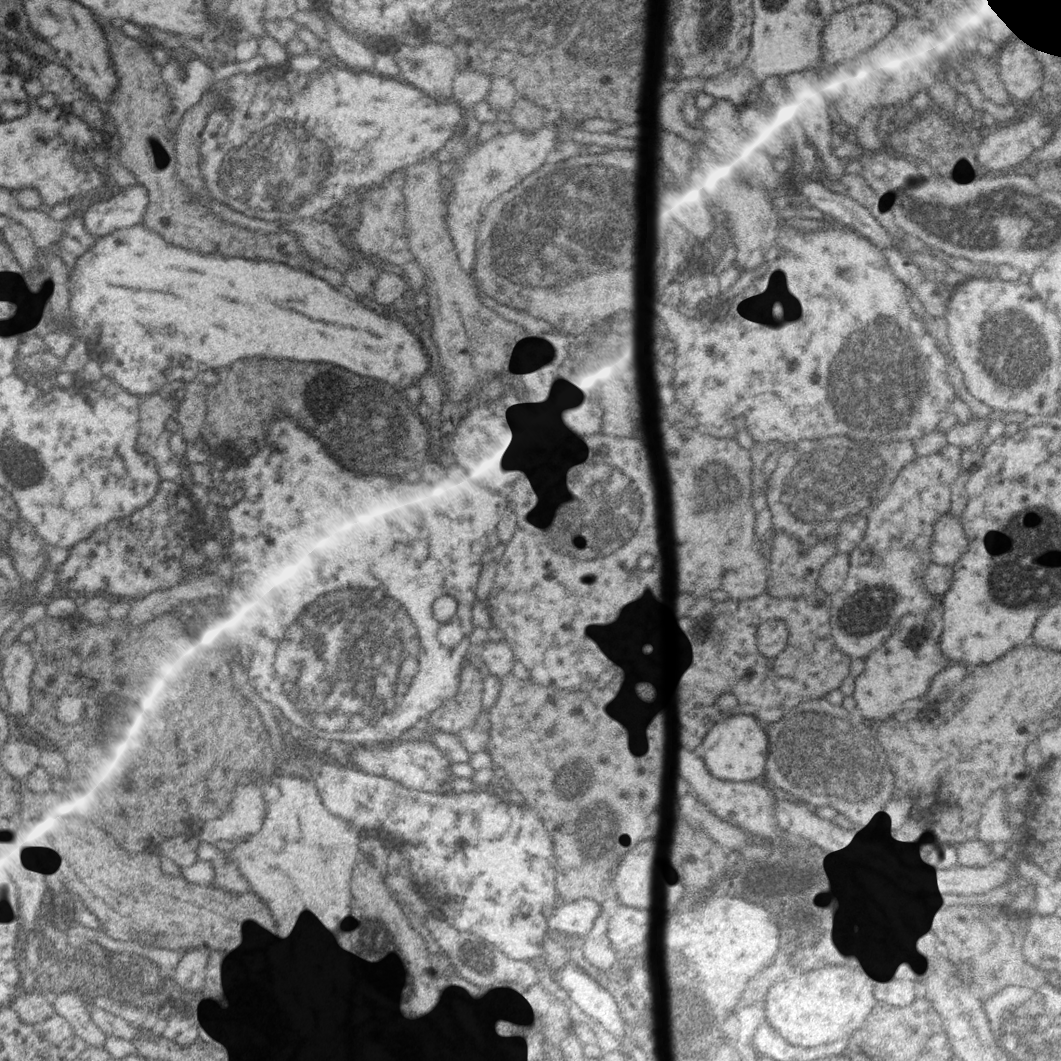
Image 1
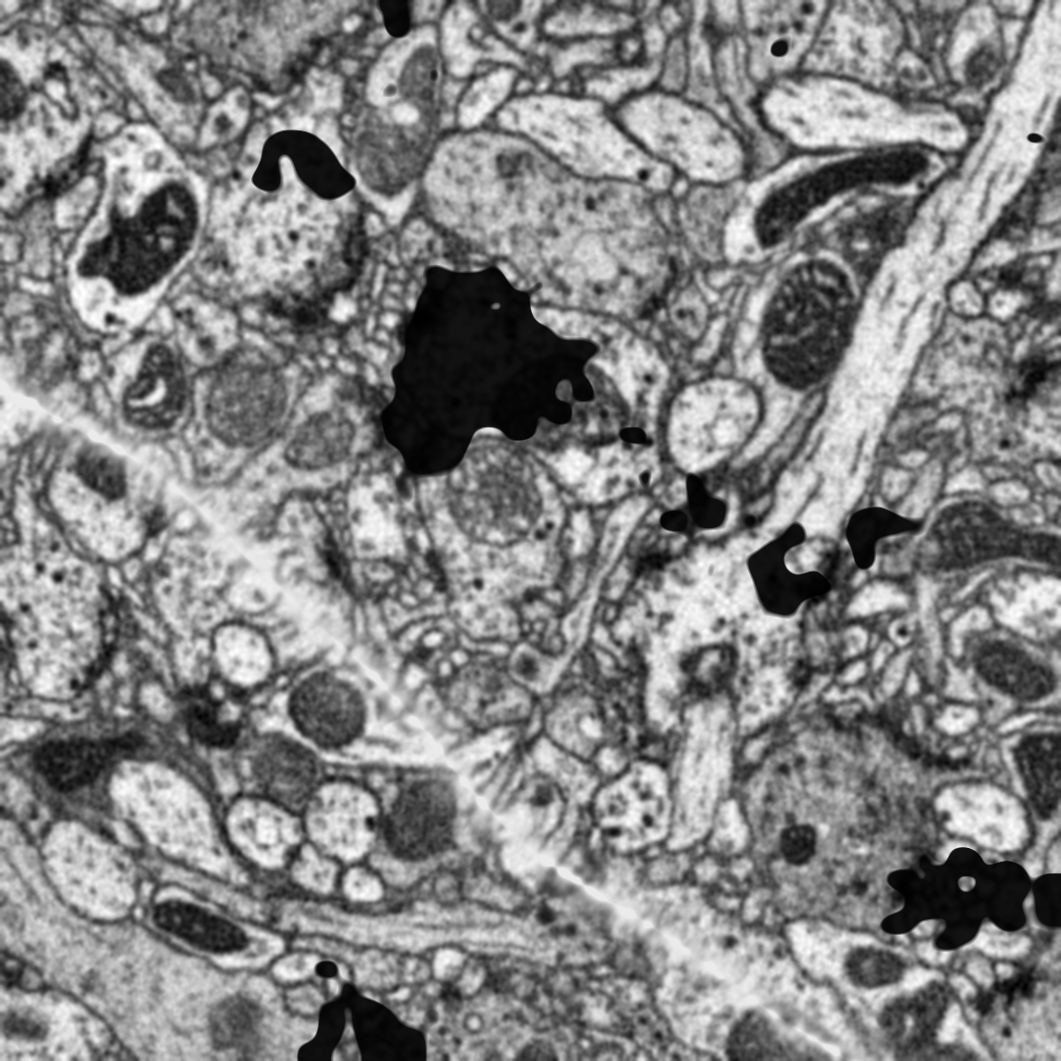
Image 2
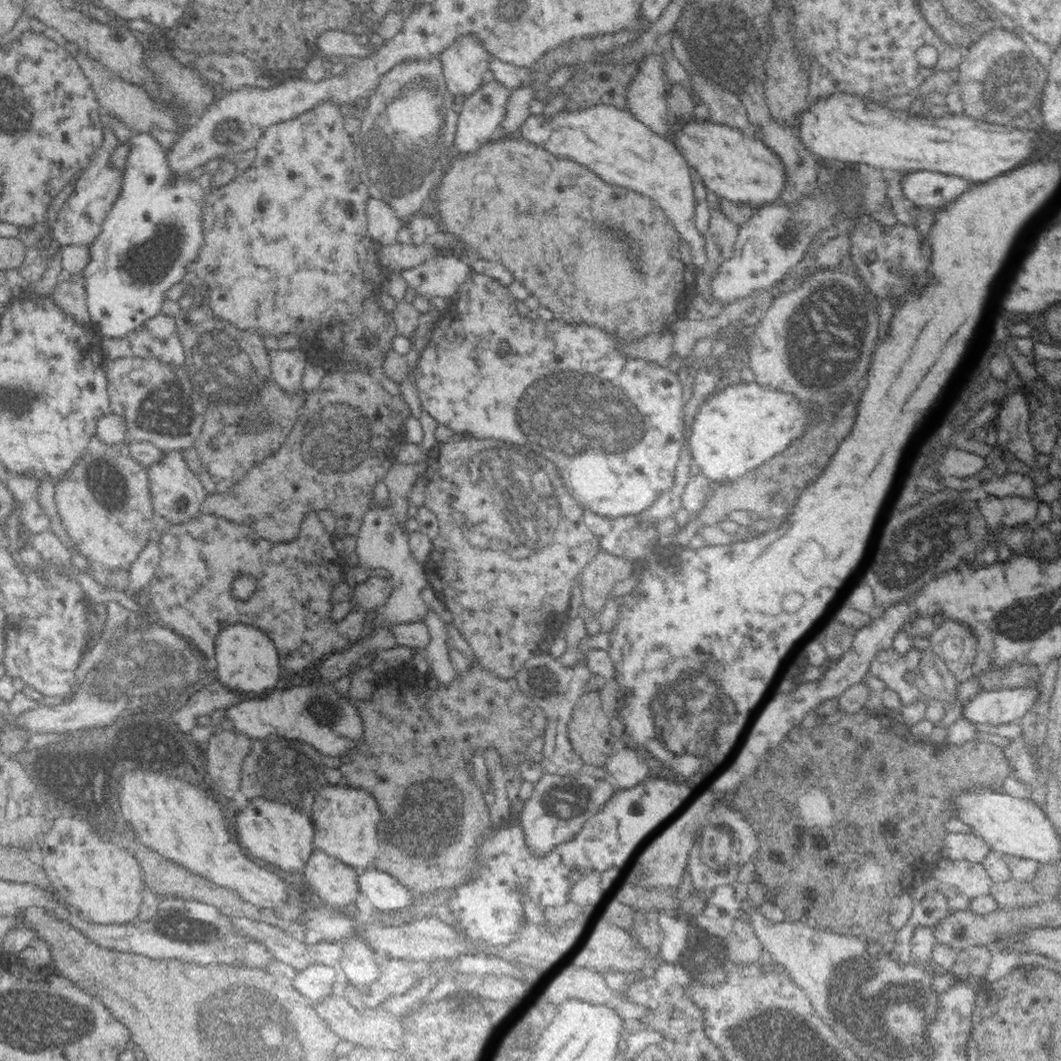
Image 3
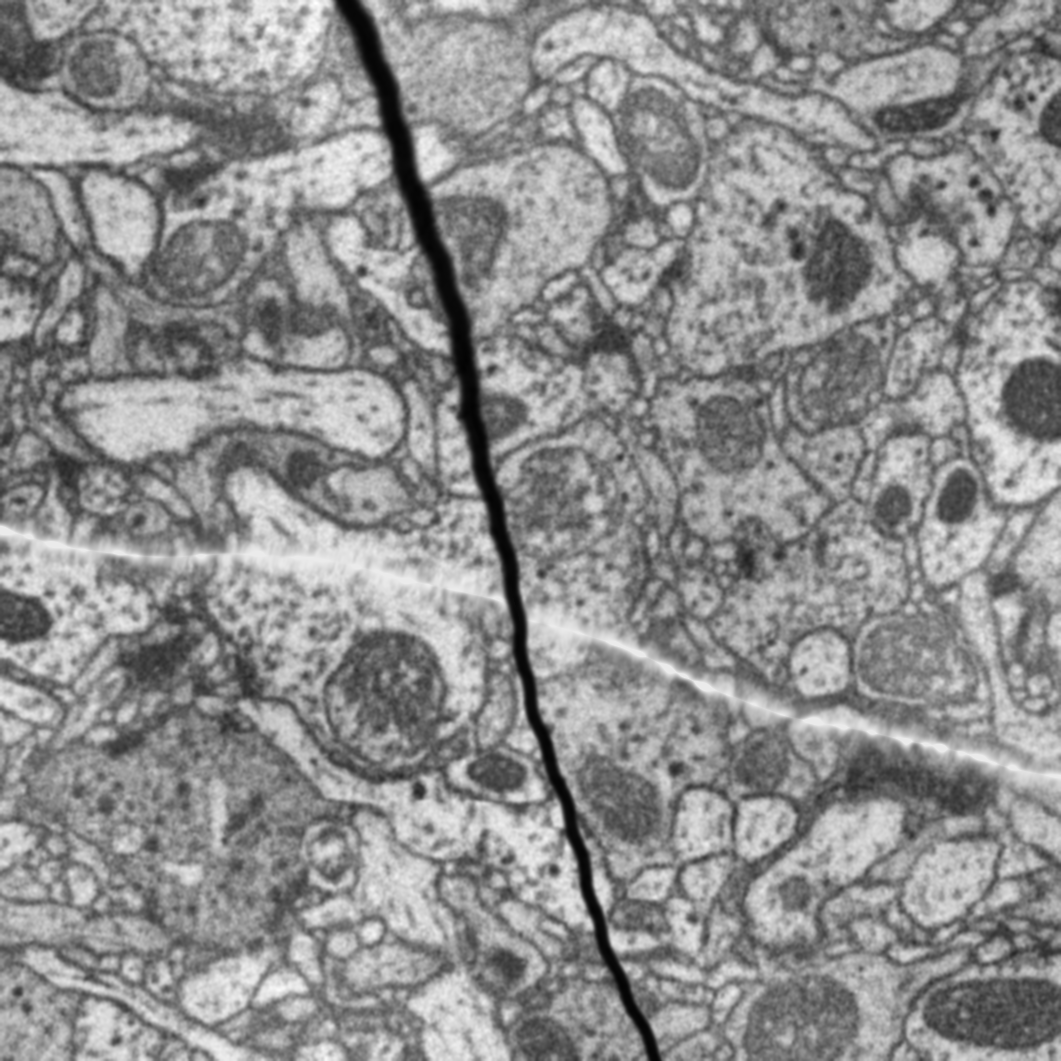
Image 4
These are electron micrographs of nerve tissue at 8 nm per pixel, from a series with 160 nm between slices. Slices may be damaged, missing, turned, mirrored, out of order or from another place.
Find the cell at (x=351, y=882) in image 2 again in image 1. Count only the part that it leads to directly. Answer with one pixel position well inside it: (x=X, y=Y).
(x=574, y=919)

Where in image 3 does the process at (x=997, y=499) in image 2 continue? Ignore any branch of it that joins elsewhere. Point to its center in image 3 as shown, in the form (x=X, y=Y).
(x=1016, y=484)

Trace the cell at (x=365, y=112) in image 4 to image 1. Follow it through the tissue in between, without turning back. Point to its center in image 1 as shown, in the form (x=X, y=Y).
(x=469, y=88)

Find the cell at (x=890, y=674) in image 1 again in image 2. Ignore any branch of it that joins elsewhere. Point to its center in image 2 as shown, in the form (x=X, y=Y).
(x=103, y=490)

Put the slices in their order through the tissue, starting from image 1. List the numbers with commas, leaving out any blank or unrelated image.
1, 4, 3, 2

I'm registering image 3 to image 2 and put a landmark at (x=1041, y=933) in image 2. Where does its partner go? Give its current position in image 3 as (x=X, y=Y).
(x=1041, y=934)

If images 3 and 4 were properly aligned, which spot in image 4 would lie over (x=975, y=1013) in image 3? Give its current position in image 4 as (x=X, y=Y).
(x=73, y=1013)

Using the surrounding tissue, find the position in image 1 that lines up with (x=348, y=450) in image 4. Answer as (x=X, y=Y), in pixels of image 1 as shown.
(x=372, y=390)

